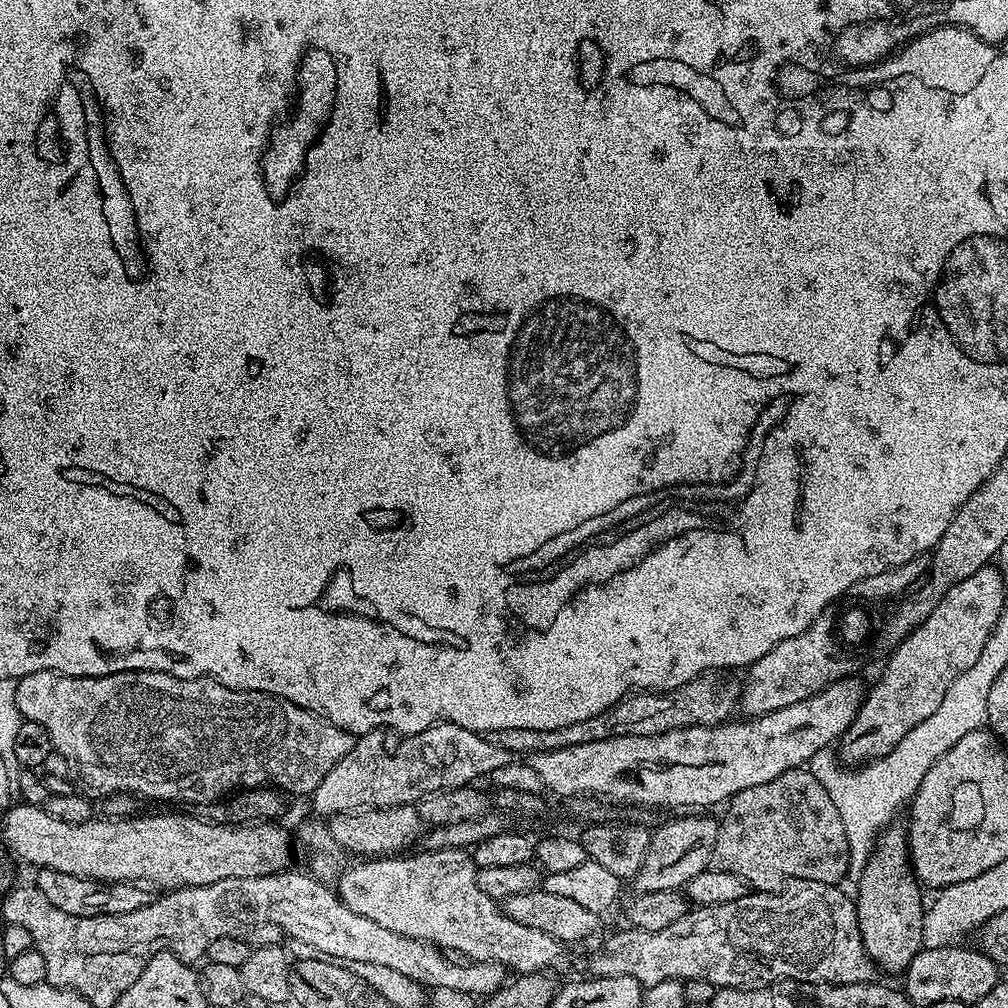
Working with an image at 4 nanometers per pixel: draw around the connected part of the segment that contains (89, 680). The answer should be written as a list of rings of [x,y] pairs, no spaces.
[[[35,672],[29,676],[21,676],[16,681],[16,701],[23,719],[38,722],[46,730],[46,734],[50,734],[53,749],[59,755],[61,752],[76,767],[76,772],[80,775],[81,782],[89,788],[87,789],[89,793],[101,792],[104,796],[112,796],[115,792],[133,792],[134,795],[145,796],[148,800],[177,800],[180,803],[177,805],[180,806],[188,806],[184,804],[207,806],[223,801],[237,790],[265,786],[278,788],[293,797],[294,795],[307,797],[326,778],[326,774],[350,753],[357,742],[357,737],[334,726],[329,720],[324,720],[318,713],[306,710],[289,700],[283,700],[280,696],[271,696],[269,692],[234,690],[207,678],[183,680],[165,672],[119,672],[105,676],[61,676],[59,672]]]

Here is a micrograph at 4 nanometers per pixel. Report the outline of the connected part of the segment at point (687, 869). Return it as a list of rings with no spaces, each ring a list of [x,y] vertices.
[[[684,814],[657,829],[654,828],[650,847],[643,858],[638,874],[632,879],[637,893],[681,889],[694,875],[709,867],[709,856],[717,840],[719,823],[706,814]]]

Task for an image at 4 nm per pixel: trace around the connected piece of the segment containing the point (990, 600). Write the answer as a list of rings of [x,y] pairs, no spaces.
[[[989,566],[950,586],[946,598],[934,606],[934,614],[887,657],[888,665],[880,681],[869,692],[867,689],[856,719],[838,741],[838,756],[845,765],[859,766],[881,760],[918,722],[926,722],[938,710],[954,678],[974,666],[978,654],[982,654],[982,646],[986,646],[986,638],[992,636],[992,628],[1006,611],[1003,579],[999,567]]]

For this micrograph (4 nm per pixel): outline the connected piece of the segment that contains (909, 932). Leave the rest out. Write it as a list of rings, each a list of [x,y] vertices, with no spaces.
[[[885,830],[880,833],[878,843],[858,877],[860,884],[854,891],[856,902],[856,925],[864,943],[868,959],[884,972],[903,974],[910,962],[924,947],[922,926],[926,911],[926,900],[920,897],[922,885],[916,879],[908,859],[908,837],[903,831]]]

